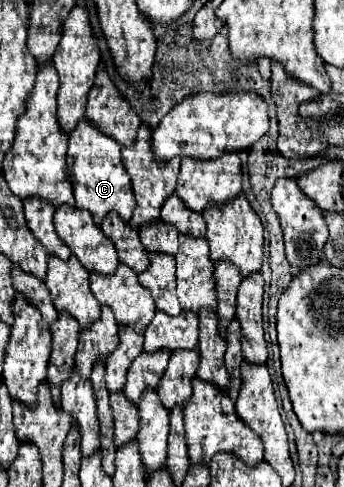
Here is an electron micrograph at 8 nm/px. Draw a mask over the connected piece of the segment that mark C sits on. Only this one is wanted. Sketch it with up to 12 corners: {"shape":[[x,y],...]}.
{"shape":[[86,117],[68,137],[78,209],[124,221],[134,191],[120,143]]}

